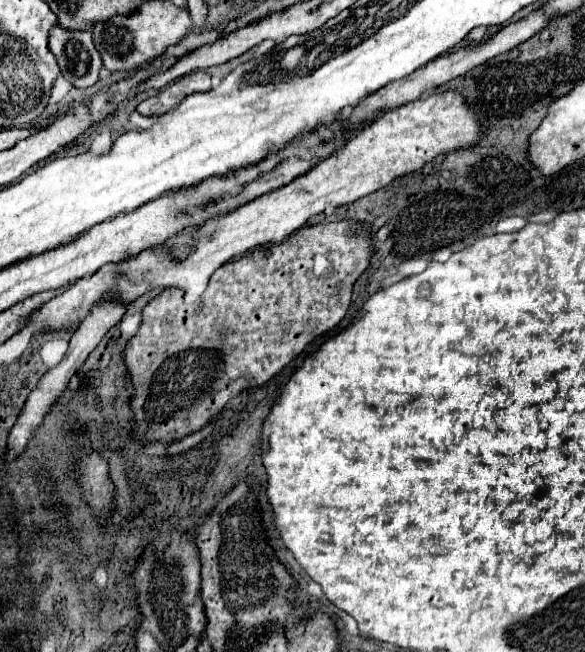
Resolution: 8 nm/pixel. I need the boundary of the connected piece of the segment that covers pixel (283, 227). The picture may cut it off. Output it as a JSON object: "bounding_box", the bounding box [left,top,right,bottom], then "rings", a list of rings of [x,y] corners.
{"bounding_box":[28,90,482,330],"rings":[[[454,90],[444,94],[430,94],[428,98],[404,104],[404,108],[386,112],[380,116],[380,120],[362,128],[344,146],[340,146],[334,156],[324,158],[314,168],[310,168],[310,172],[294,178],[290,184],[262,194],[256,200],[236,208],[234,212],[220,216],[218,220],[214,218],[206,222],[204,228],[200,228],[200,234],[196,234],[196,252],[186,260],[176,262],[166,254],[144,250],[124,264],[106,264],[92,276],[76,280],[74,286],[70,286],[64,294],[52,298],[48,304],[36,310],[28,324],[38,324],[42,330],[48,330],[80,322],[108,290],[116,290],[124,302],[134,302],[146,290],[174,286],[186,290],[184,300],[186,304],[192,304],[206,290],[212,272],[230,258],[246,254],[248,250],[266,242],[282,242],[292,232],[302,228],[310,216],[316,216],[326,208],[352,204],[358,198],[388,186],[394,178],[416,172],[420,166],[432,162],[440,154],[474,144],[480,136],[482,124],[476,120],[476,116],[472,116],[462,96]]]}

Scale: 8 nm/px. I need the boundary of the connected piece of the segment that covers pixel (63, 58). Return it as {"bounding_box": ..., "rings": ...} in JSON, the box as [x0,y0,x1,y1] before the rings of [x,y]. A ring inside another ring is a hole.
{"bounding_box":[48,28,102,88],"rings":[[[52,28],[48,48],[58,60],[60,72],[76,86],[90,88],[98,80],[102,60],[92,42],[92,32],[66,32],[66,28]]]}

